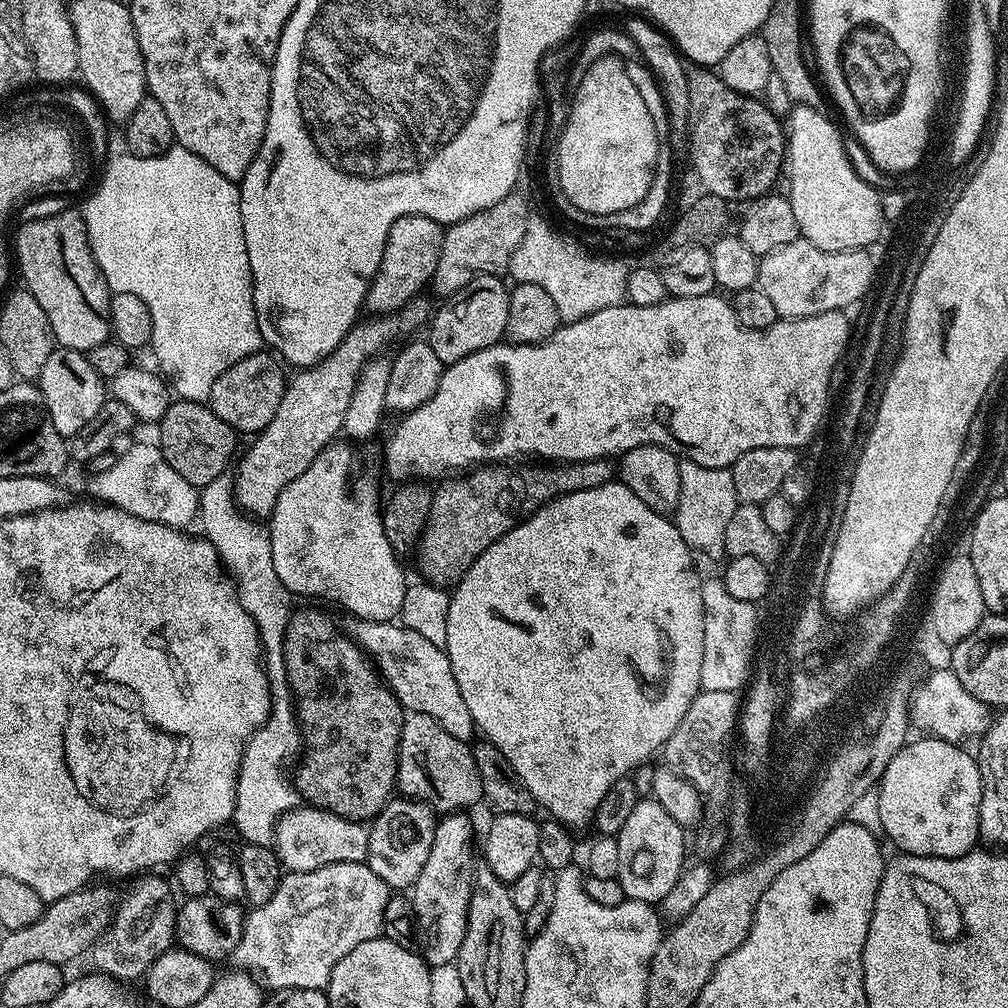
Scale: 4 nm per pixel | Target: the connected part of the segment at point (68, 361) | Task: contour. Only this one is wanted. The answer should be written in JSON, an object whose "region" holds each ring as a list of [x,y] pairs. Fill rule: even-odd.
{"region":[[[53,347],[50,358],[46,358],[46,366],[42,366],[38,387],[54,422],[54,430],[58,430],[58,434],[65,438],[77,436],[82,426],[90,423],[98,410],[102,410],[106,399],[105,377],[98,375],[94,366],[90,366],[85,353],[73,348]]]}

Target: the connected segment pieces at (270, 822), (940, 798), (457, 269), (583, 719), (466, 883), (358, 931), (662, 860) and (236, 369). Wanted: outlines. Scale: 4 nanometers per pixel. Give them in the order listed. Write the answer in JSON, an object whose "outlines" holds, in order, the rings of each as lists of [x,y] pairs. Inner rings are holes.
{"outlines":[[[[227,475],[219,476],[205,488],[199,489],[199,494],[198,524],[204,527],[203,539],[214,546],[227,575],[234,581],[235,594],[242,610],[250,614],[260,632],[260,643],[267,649],[262,659],[266,665],[268,684],[272,687],[272,711],[268,714],[268,721],[250,737],[244,747],[240,772],[236,775],[236,805],[232,811],[231,823],[236,824],[236,832],[241,836],[241,841],[268,844],[273,839],[276,821],[298,804],[295,787],[280,777],[280,764],[286,763],[292,755],[295,757],[302,748],[302,733],[300,725],[296,723],[296,709],[292,691],[288,688],[284,654],[281,651],[290,615],[290,594],[282,586],[278,570],[274,570],[267,531],[261,525],[259,528],[256,525],[259,523],[245,515],[236,503],[233,481]]],[[[935,738],[916,739],[905,744],[902,750],[898,750],[898,754],[894,754],[894,758],[890,758],[886,770],[880,776],[878,801],[883,835],[888,835],[889,838],[900,847],[897,849],[899,849],[901,853],[910,856],[937,856],[938,858],[964,856],[967,852],[973,851],[980,840],[980,807],[982,806],[982,790],[984,789],[984,783],[982,782],[982,774],[980,773],[980,766],[977,757],[973,755],[973,753],[972,757],[971,754],[964,749],[967,747],[961,746],[960,744],[952,744],[949,740],[937,740]]],[[[514,190],[502,198],[502,202],[478,214],[470,214],[470,218],[462,218],[456,224],[447,225],[442,250],[438,254],[438,266],[430,281],[431,291],[436,291],[440,298],[447,298],[479,276],[503,277],[511,269],[518,242],[522,242],[526,235],[529,215],[527,202],[519,196],[519,191]]],[[[613,482],[611,484],[603,484],[594,490],[578,490],[571,492],[565,496],[559,495],[554,500],[548,501],[541,508],[536,509],[527,520],[523,520],[520,524],[515,524],[505,536],[499,536],[487,550],[485,550],[479,558],[474,562],[474,566],[470,566],[470,570],[459,584],[455,585],[454,591],[451,593],[448,602],[448,613],[446,614],[446,642],[444,643],[444,651],[448,653],[450,658],[450,666],[454,670],[454,679],[458,682],[458,690],[462,690],[462,698],[466,702],[466,707],[470,709],[470,714],[474,718],[477,729],[482,733],[485,732],[487,743],[495,746],[502,755],[506,758],[506,762],[510,762],[512,769],[518,774],[518,778],[522,778],[522,782],[526,786],[526,790],[530,790],[530,794],[534,794],[537,805],[541,809],[545,808],[549,812],[547,814],[553,821],[559,821],[569,829],[589,827],[595,818],[595,812],[606,792],[619,779],[627,777],[629,774],[635,773],[636,769],[641,764],[649,763],[653,758],[652,755],[659,753],[670,737],[674,734],[674,730],[678,726],[678,722],[682,722],[682,718],[686,714],[686,710],[690,706],[690,702],[694,702],[694,698],[702,691],[700,687],[700,675],[702,674],[702,650],[704,649],[704,607],[702,606],[702,576],[692,569],[692,559],[694,553],[688,544],[682,538],[682,534],[676,529],[675,523],[669,517],[658,514],[654,510],[650,510],[650,506],[646,506],[646,502],[642,502],[642,498],[638,498],[638,494],[634,494],[634,490],[630,490],[626,485]]],[[[449,813],[437,821],[430,854],[410,890],[417,941],[429,967],[455,961],[467,928],[474,863],[470,848],[472,828],[466,817],[465,813]]],[[[338,862],[310,870],[309,873],[288,872],[281,875],[278,890],[274,890],[274,898],[265,904],[255,905],[252,912],[245,915],[244,929],[230,957],[231,963],[236,963],[233,965],[239,971],[247,972],[257,984],[268,990],[327,989],[334,966],[338,966],[338,962],[342,962],[342,958],[346,958],[354,946],[362,946],[362,942],[370,942],[381,935],[389,895],[388,884],[382,882],[378,874],[368,868],[367,863]]],[[[640,798],[630,813],[630,818],[616,834],[618,842],[618,879],[625,897],[655,905],[678,882],[686,867],[684,861],[685,829],[681,828],[654,798]]],[[[261,350],[235,362],[214,382],[210,407],[222,422],[235,428],[237,433],[255,434],[268,425],[270,418],[278,414],[278,404],[282,402],[282,394],[286,387],[285,369],[275,355]]]]}

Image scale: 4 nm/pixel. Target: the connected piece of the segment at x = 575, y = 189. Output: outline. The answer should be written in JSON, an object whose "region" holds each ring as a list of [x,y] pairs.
{"region":[[[608,56],[603,60],[593,62],[586,70],[586,74],[583,75],[581,85],[574,89],[573,96],[576,97],[572,100],[568,121],[565,122],[564,129],[560,132],[560,141],[557,142],[556,149],[554,149],[554,155],[558,162],[558,178],[561,180],[561,190],[565,192],[565,201],[576,212],[589,212],[590,214],[614,214],[618,210],[630,210],[630,206],[642,202],[646,190],[650,190],[652,175],[656,173],[658,167],[662,142],[654,130],[654,118],[650,118],[650,110],[646,110],[642,106],[642,98],[634,90],[634,82],[630,82],[630,74],[626,74],[625,61],[617,56]]]}

